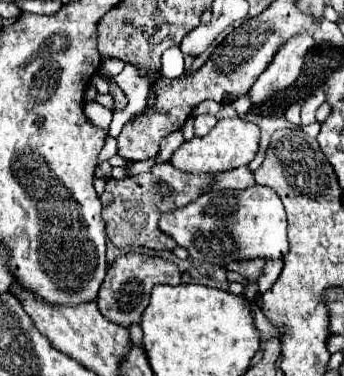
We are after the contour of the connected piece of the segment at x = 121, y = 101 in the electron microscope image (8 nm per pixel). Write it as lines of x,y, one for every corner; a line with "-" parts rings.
109,82
109,94
113,96
113,102
115,102
115,112
117,110
123,110
127,106
127,98
123,94
123,90
115,84
115,82

